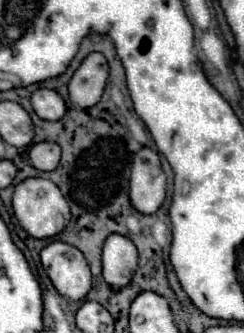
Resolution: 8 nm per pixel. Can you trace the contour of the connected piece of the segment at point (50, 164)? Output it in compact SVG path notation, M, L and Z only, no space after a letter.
M56 142L34 144L28 152L28 160L38 170L54 170L60 164L60 146Z

